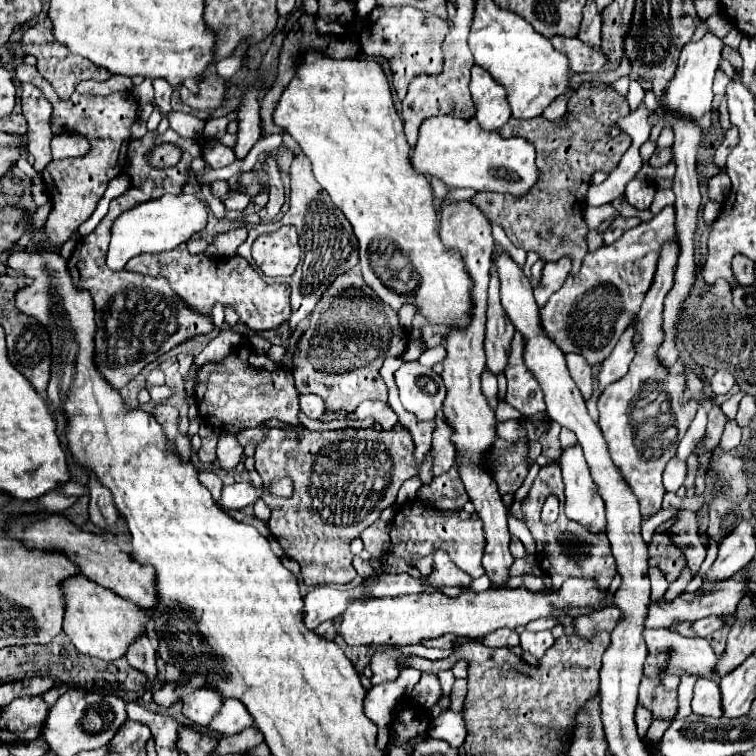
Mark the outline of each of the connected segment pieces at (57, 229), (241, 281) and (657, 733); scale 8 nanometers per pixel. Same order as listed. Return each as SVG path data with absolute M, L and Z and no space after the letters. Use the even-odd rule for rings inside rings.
M18 65L16 67L16 79L26 83L34 83L38 89L42 89L48 97L48 101L54 107L54 123L66 129L74 129L78 133L84 133L92 147L90 153L76 159L62 159L62 161L50 161L46 169L42 171L42 179L48 191L48 197L52 201L52 211L48 215L48 221L44 225L44 237L38 245L46 245L48 249L60 249L72 233L84 223L96 209L100 197L104 195L108 183L122 175L126 169L128 159L128 143L130 143L130 127L138 117L138 103L128 93L114 93L108 97L92 97L92 95L80 95L80 101L68 99L62 101L52 85L36 71L36 67L30 65Z
M186 243L170 249L166 253L142 253L126 263L126 269L142 275L162 275L170 281L170 287L192 307L202 313L210 313L212 305L220 301L222 305L234 305L240 321L244 321L250 331L276 329L290 319L290 285L278 283L268 285L250 263L236 255L230 261L220 257L206 259L204 255L190 255Z
M654 721L652 727L648 729L648 735L646 735L646 741L652 741L652 739L660 739L664 735L664 731L668 729L670 721Z

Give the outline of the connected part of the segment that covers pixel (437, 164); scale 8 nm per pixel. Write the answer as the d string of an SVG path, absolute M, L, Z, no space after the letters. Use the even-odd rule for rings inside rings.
M432 117L420 127L420 137L412 149L412 165L416 171L434 175L450 187L472 187L476 191L498 191L524 197L538 183L536 149L522 137L504 139L496 131L486 131L476 119Z

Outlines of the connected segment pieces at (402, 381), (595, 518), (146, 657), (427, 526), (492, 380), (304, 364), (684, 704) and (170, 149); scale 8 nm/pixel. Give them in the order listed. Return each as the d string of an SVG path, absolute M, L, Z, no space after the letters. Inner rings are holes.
M418 361L402 363L402 367L394 373L394 381L406 411L414 413L422 421L438 415L446 389L442 385L442 377L434 373L432 367L424 367Z
M580 445L562 453L560 467L566 483L566 517L584 525L590 533L606 533L604 501L598 495Z
M142 635L134 645L130 645L126 659L134 669L138 669L140 673L146 675L146 679L148 679L146 689L152 689L152 681L156 679L156 649L152 647L152 643L146 635Z
M420 499L408 501L400 505L392 519L390 529L390 549L388 553L396 559L404 559L410 567L416 565L420 557L432 555L436 549L444 549L450 555L450 561L468 573L472 579L480 577L484 573L482 569L482 555L484 555L484 533L482 523L478 519L464 521L460 519L460 507L454 509L438 509L434 505L426 505Z
M486 371L486 373L482 375L482 393L488 397L486 401L496 409L496 407L498 407L498 399L496 399L498 385L496 385L496 377L494 377L490 371Z
M358 267L348 269L322 293L314 313L308 317L306 331L296 343L292 367L296 389L300 395L320 395L332 413L352 413L364 399L388 401L388 387L378 371L388 355L402 355L406 343L408 335L398 325L396 311L372 295ZM360 291L364 297L360 297Z
M682 677L680 685L678 685L678 697L680 697L680 709L676 713L676 719L680 717L686 717L692 713L692 707L690 707L690 701L692 701L692 687L696 683L698 677Z
M158 145L150 153L150 165L154 167L172 167L180 161L182 151L176 145Z

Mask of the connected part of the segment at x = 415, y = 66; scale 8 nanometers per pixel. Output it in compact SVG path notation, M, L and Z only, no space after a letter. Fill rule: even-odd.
M376 7L364 19L360 31L360 53L368 57L384 57L392 71L392 85L400 99L406 95L406 87L418 73L440 73L442 71L442 41L448 33L448 23L432 13L422 13L414 7Z

